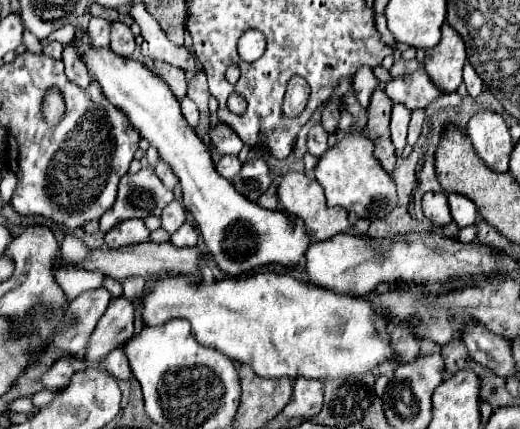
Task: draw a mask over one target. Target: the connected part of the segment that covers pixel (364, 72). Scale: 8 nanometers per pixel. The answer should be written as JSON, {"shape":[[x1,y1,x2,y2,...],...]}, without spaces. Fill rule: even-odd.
{"shape":[[363,67,363,69,359,69,355,73,355,77,353,77,353,91,355,91,361,107,367,109,371,93,375,91,377,85,379,85,379,81,377,81,377,77,375,77,375,73,373,73,371,67]]}

